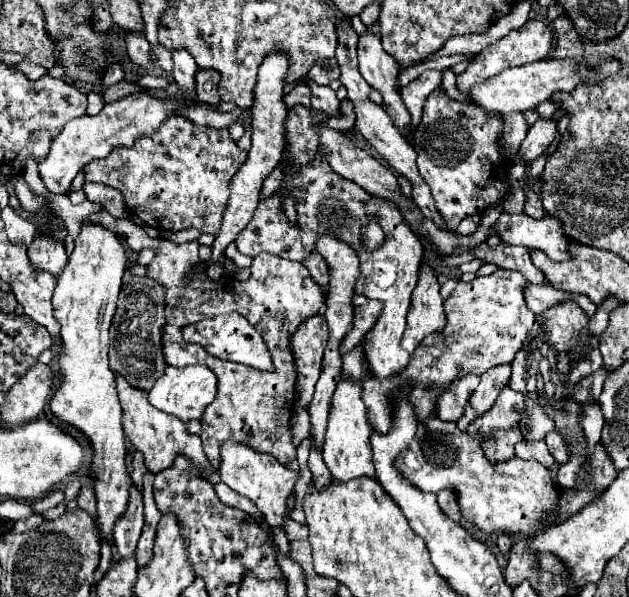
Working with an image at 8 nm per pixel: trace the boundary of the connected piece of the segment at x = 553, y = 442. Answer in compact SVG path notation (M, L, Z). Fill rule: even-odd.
M549 431L547 437L545 437L545 443L547 443L549 453L553 455L553 459L557 463L567 463L569 461L569 451L567 451L567 445L565 445L563 437L559 435L559 431Z

